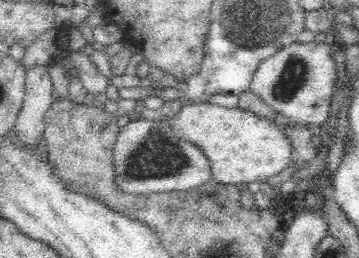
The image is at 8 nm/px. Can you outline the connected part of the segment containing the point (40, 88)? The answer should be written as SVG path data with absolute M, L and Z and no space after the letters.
M36 66L26 70L26 98L22 112L16 120L16 128L26 142L36 144L44 134L44 114L54 104L52 100L52 80L46 66Z

